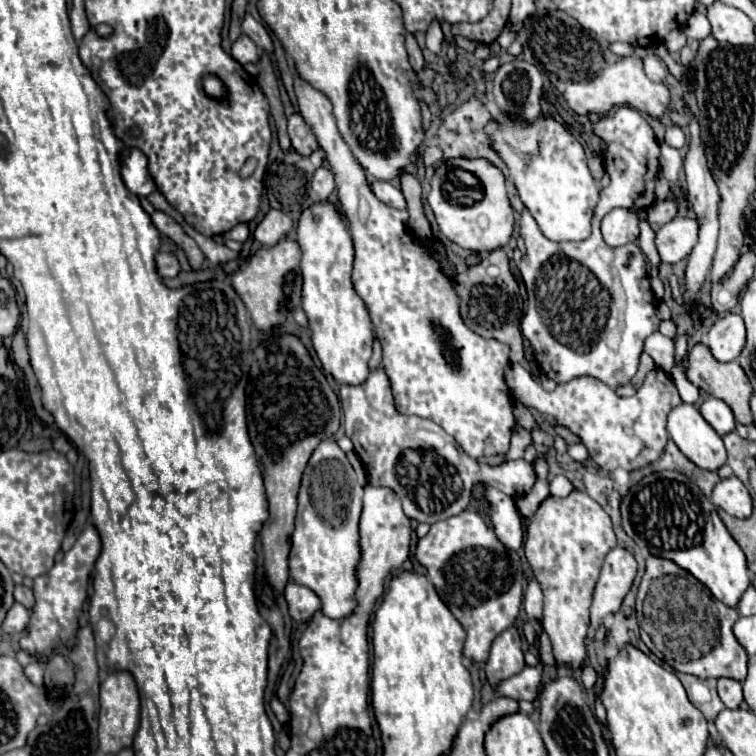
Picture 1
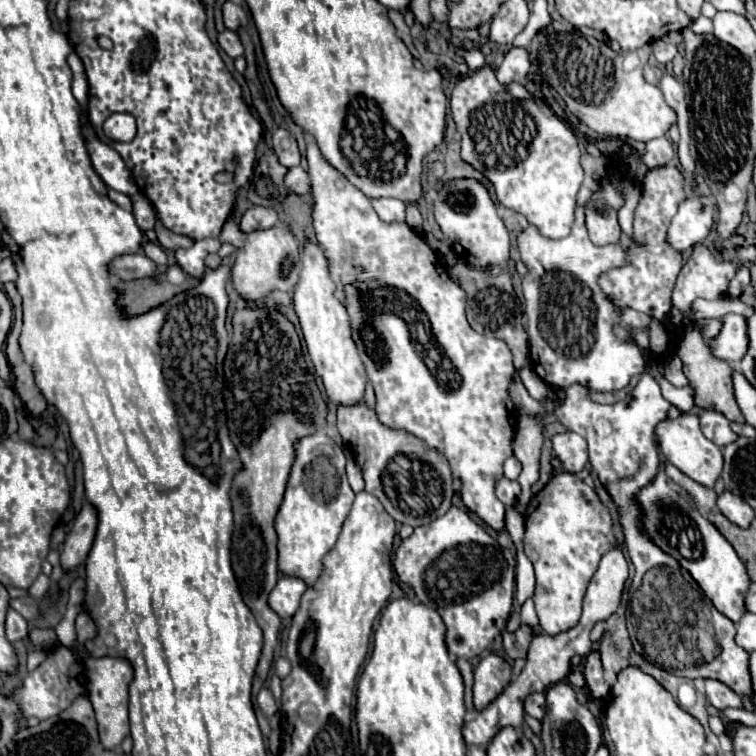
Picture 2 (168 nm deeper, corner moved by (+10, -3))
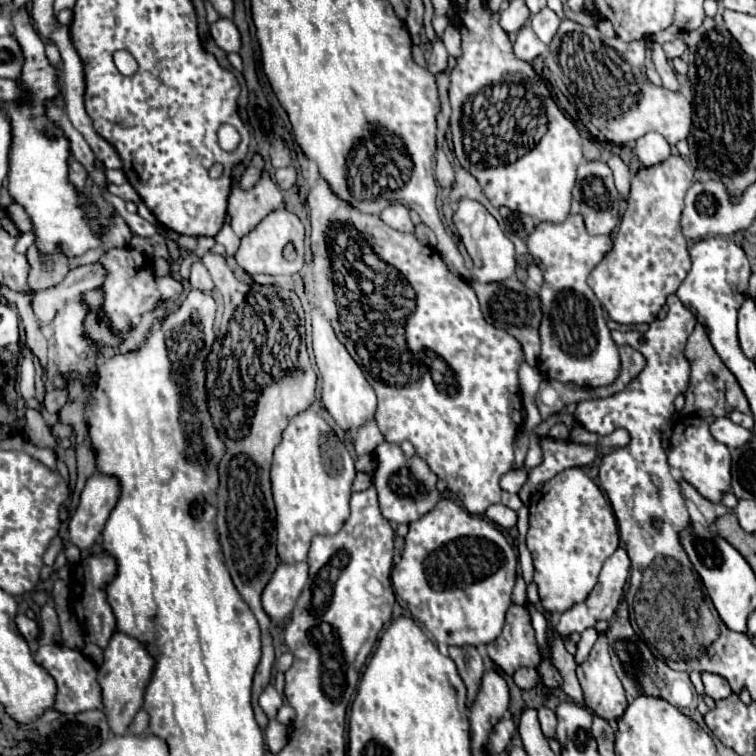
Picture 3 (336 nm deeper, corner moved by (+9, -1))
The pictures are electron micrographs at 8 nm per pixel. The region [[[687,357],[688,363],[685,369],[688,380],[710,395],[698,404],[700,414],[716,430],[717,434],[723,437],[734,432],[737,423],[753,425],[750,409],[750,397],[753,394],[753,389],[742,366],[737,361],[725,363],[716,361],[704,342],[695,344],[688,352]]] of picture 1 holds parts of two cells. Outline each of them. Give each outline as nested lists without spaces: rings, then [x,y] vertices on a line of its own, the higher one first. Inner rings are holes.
[[[704,342],[695,344],[687,354],[688,363],[685,366],[687,378],[697,386],[704,390],[710,397],[718,398],[726,402],[733,412],[733,419],[737,423],[745,425],[753,425],[753,416],[750,409],[750,397],[753,394],[752,386],[748,376],[744,373],[744,369],[737,361],[718,362],[712,357],[712,352]]]
[[[708,397],[698,404],[700,414],[704,420],[716,430],[721,437],[734,432],[737,422],[733,419],[733,412],[730,406],[718,398]]]

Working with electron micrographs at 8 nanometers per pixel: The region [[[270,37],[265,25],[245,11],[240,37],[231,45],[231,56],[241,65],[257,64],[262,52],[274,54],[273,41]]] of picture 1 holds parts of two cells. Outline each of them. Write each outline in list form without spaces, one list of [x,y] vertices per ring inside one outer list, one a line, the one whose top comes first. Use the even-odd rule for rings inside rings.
[[[245,11],[245,16],[242,20],[241,33],[252,39],[261,52],[268,55],[274,54],[273,41],[270,39],[271,36],[269,36],[265,25],[255,20],[247,11]]]
[[[240,33],[240,37],[231,46],[231,56],[241,65],[257,64],[259,59],[261,59],[261,50],[257,48],[254,41],[248,38],[246,34]]]

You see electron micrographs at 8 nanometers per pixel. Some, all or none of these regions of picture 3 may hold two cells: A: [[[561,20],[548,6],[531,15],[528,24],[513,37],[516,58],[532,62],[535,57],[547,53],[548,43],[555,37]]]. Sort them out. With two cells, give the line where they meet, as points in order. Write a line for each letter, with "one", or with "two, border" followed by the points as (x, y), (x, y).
A: two, border (528, 23), (530, 28), (547, 44)

